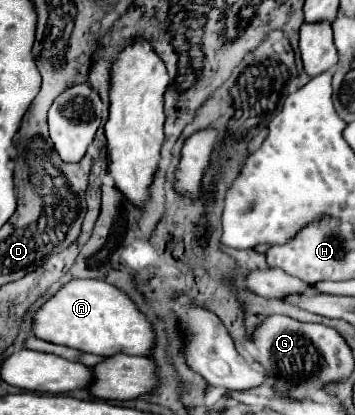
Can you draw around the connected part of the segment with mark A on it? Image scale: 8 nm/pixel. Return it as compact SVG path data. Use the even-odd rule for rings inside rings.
M75 279L75 281L67 283L63 289L59 289L59 293L55 293L37 311L33 327L35 327L37 339L73 347L83 353L103 355L103 357L111 357L111 355L119 355L119 353L149 357L155 349L155 329L153 329L153 323L147 319L147 315L137 309L135 301L125 291L121 291L115 285L109 285L105 281L99 281L99 279Z

